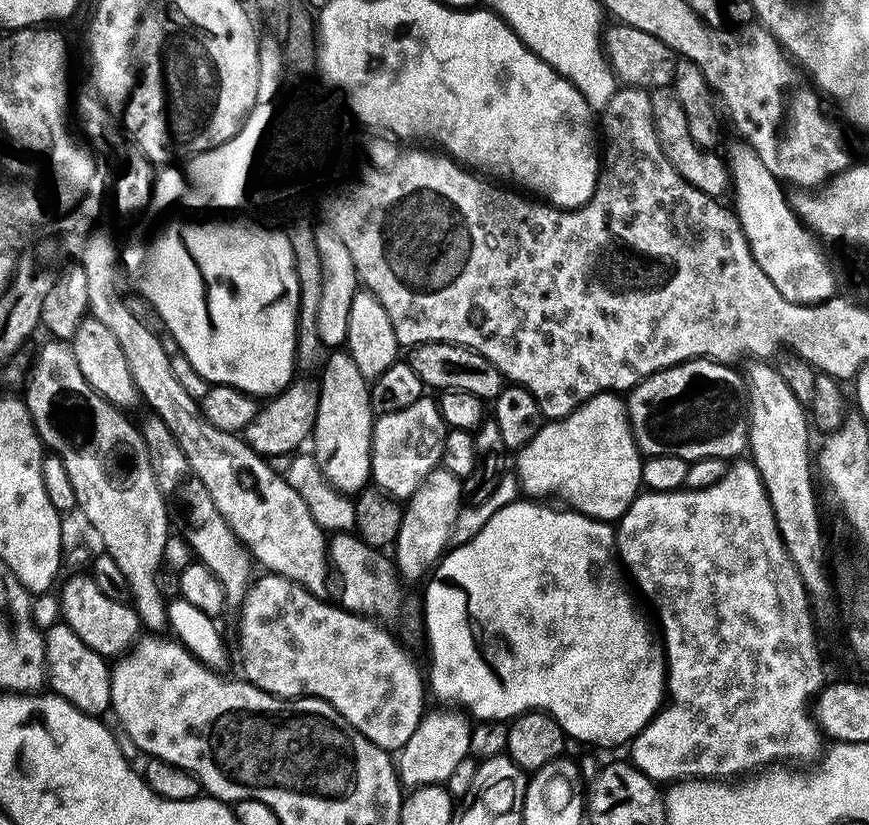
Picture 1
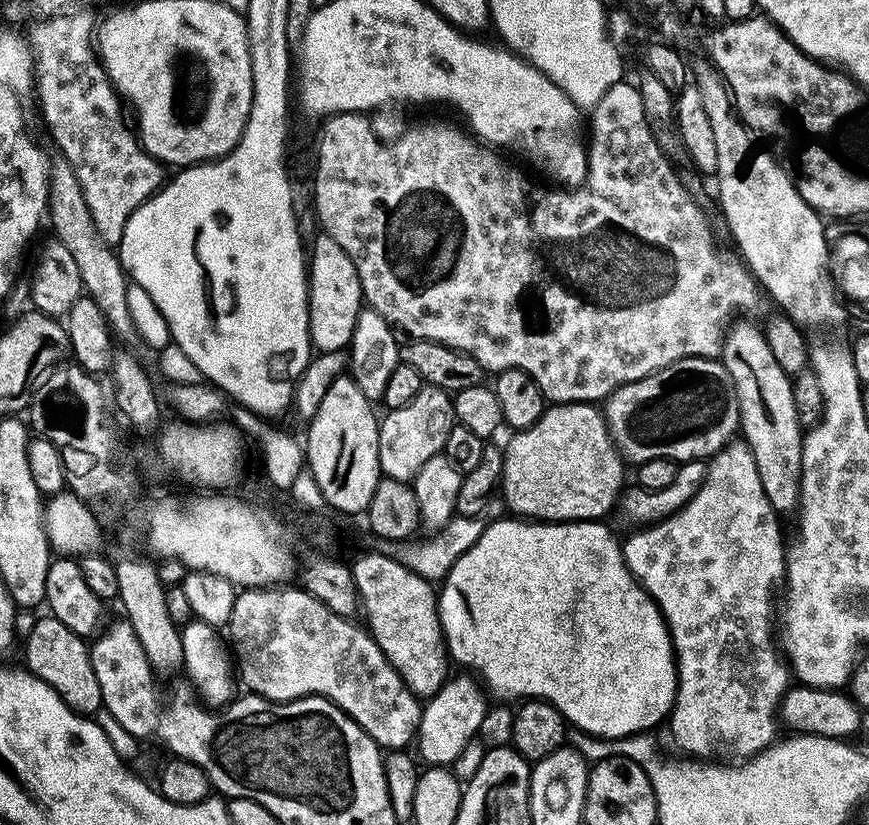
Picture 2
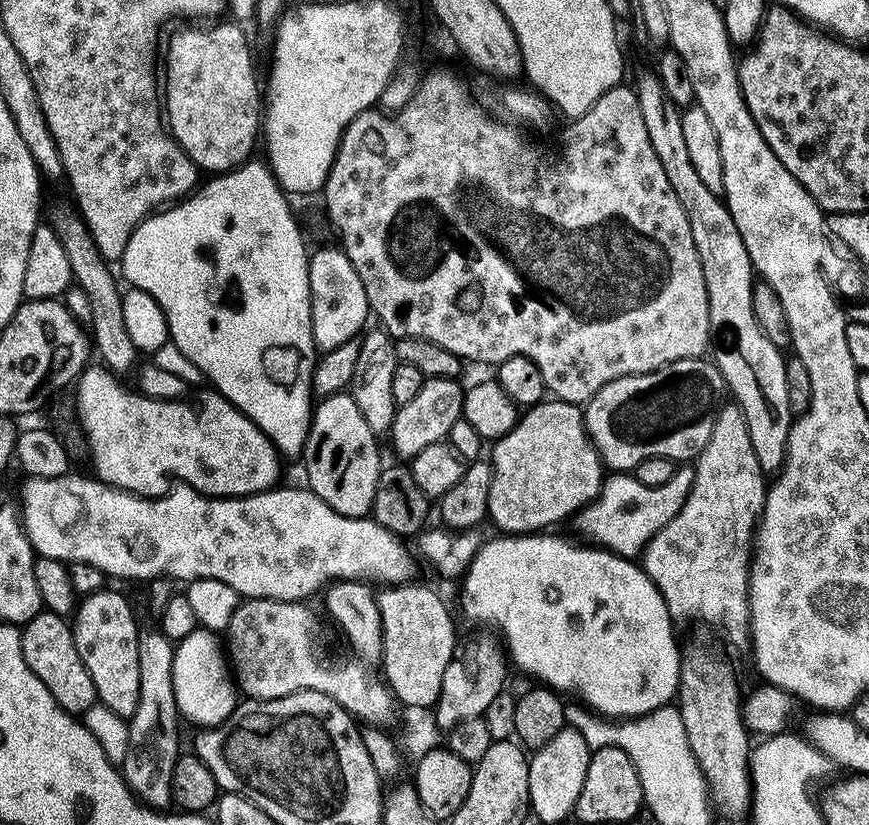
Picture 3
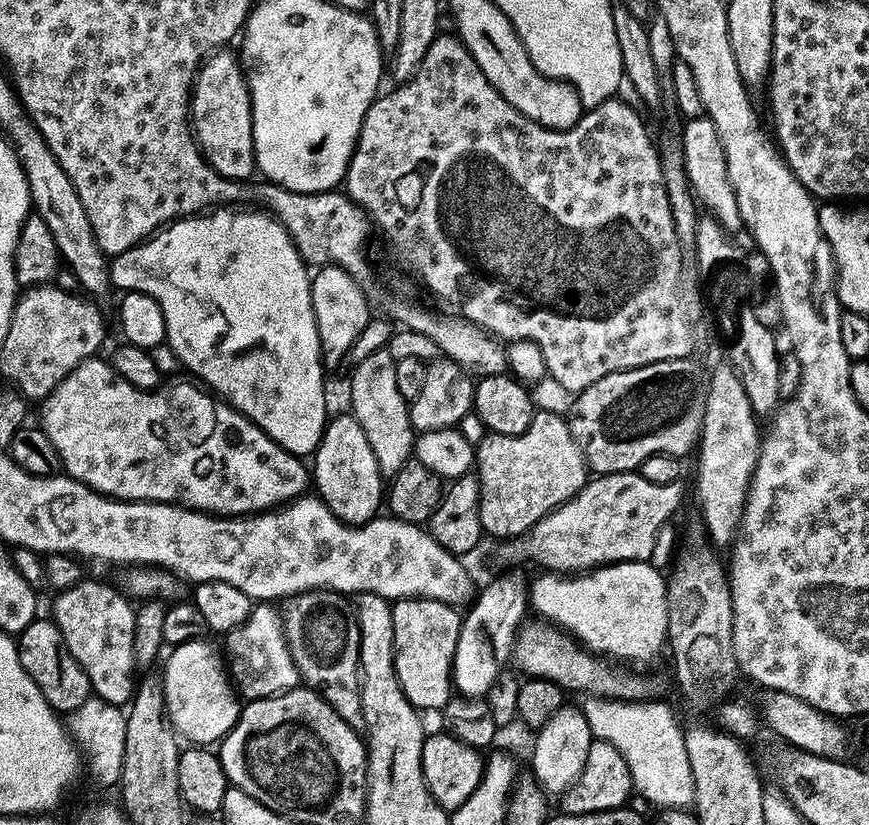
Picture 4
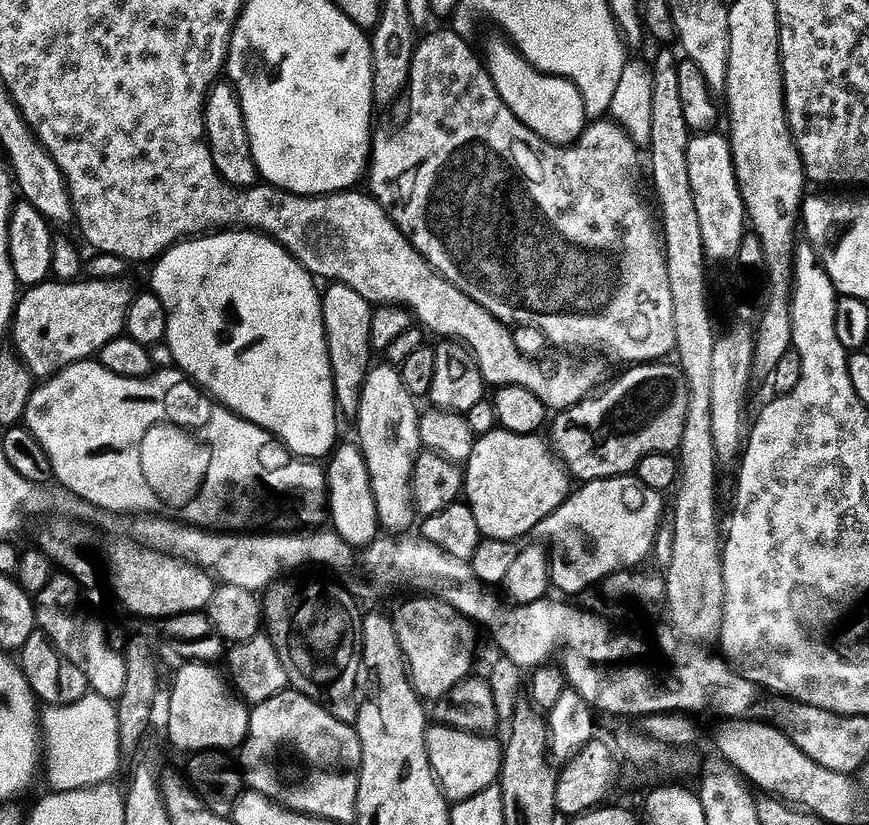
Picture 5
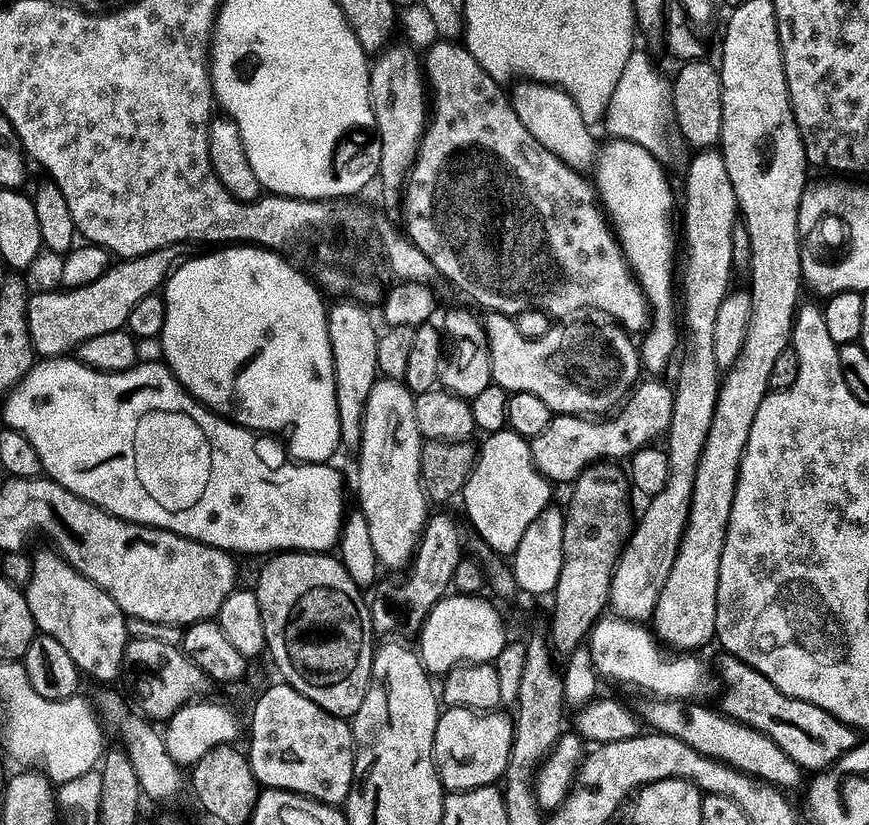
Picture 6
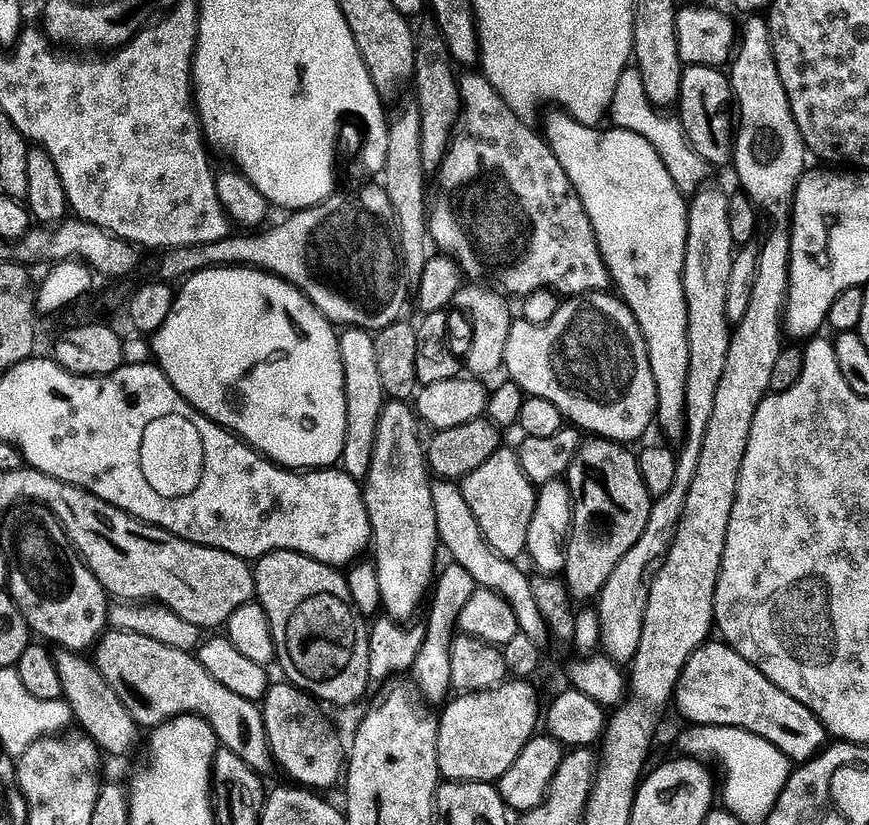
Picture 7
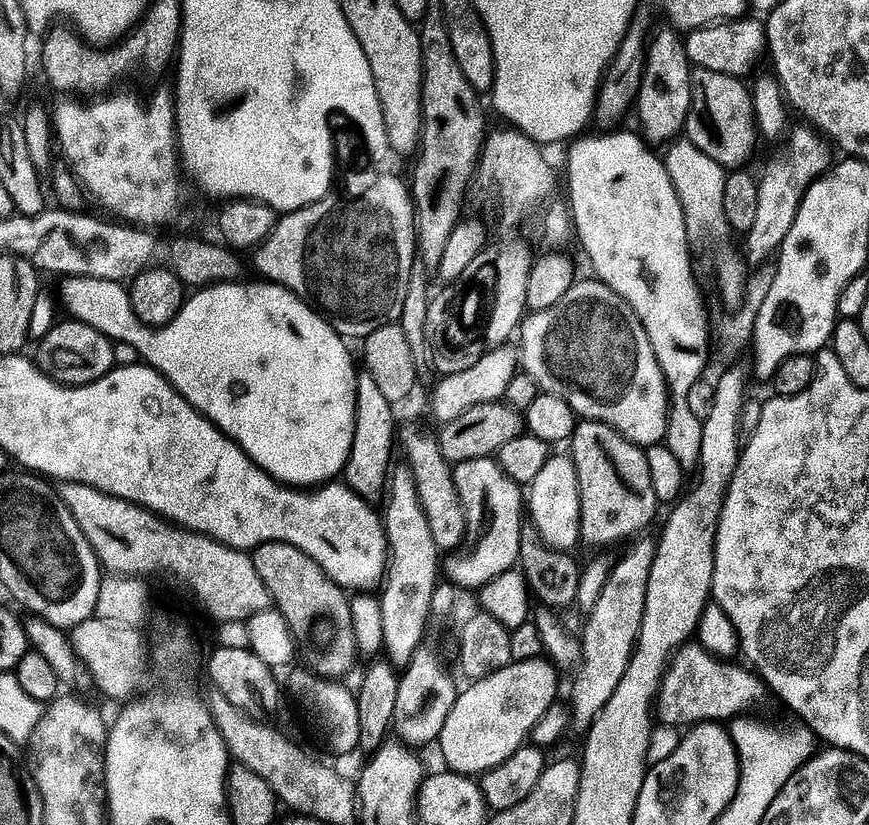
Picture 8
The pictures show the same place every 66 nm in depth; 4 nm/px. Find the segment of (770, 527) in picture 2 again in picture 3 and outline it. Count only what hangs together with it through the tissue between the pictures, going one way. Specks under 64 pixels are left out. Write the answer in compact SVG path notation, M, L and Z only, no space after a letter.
M739 406L731 407L719 409L714 438L710 438L710 446L706 446L694 464L694 490L686 506L682 506L682 514L678 514L678 518L674 518L666 530L659 532L649 542L642 557L642 567L654 586L658 586L673 621L704 622L712 628L721 628L734 643L740 644L743 640L745 643L750 636L752 607L748 601L748 587L752 584L754 545L769 485L766 480L764 484L766 473L759 464L743 410Z

